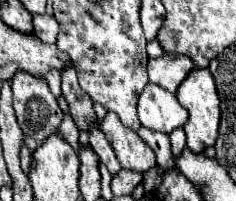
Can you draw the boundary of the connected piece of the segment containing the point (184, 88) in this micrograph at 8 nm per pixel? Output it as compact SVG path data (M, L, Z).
M192 68L190 74L184 78L184 82L178 86L176 98L190 114L188 122L184 124L184 130L186 130L186 136L188 136L188 148L192 152L200 154L206 148L214 146L216 134L218 134L218 124L220 124L220 98L218 98L210 70L208 68Z

